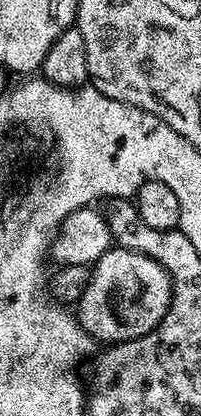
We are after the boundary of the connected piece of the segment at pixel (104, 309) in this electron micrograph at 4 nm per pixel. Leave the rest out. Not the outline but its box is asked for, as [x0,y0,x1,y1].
[77,248,171,343]

